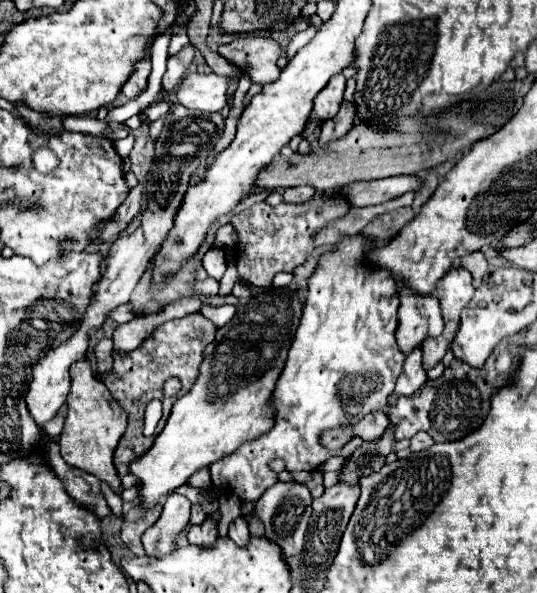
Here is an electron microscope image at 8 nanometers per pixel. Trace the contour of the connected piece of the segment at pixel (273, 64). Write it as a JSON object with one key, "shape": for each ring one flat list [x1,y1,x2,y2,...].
{"shape":[[239,34,237,40,229,44,221,44,219,54,225,60,239,66,257,84,275,82,281,72,277,66,277,60,283,54,283,48,273,38,255,36,255,34]]}

